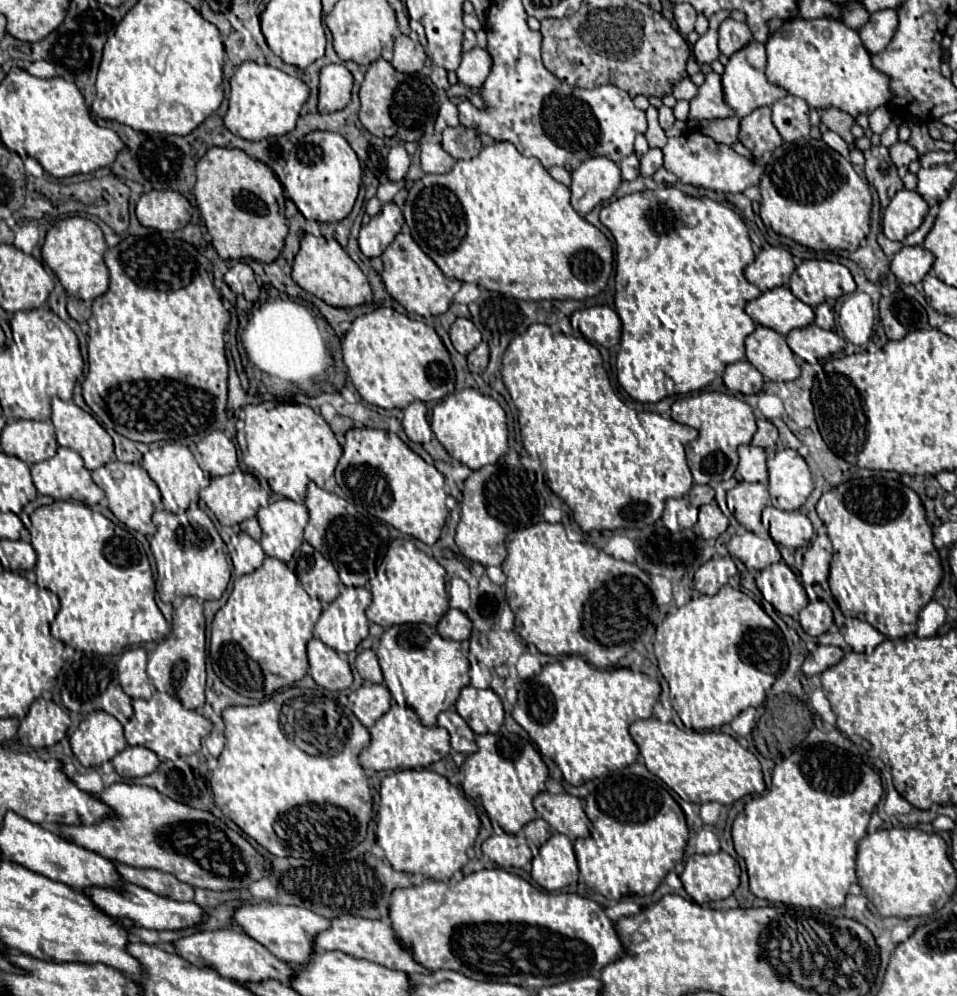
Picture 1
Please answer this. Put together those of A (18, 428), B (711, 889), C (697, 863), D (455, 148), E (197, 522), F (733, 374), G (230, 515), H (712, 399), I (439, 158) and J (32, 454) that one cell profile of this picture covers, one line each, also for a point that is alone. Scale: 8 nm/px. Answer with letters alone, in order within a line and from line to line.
A J
B C
D
E
F
G
H
I

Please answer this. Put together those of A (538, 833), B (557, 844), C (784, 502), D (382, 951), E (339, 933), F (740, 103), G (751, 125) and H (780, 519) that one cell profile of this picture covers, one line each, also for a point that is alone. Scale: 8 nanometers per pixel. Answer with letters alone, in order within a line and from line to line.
A
B
C
D E
F
G
H

